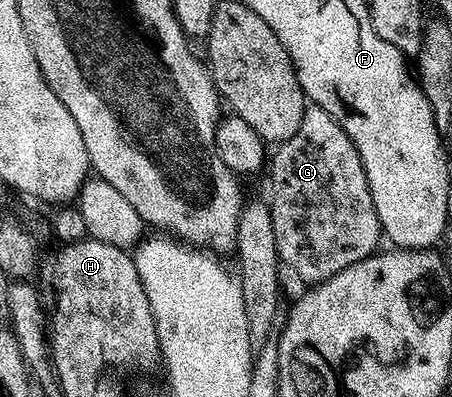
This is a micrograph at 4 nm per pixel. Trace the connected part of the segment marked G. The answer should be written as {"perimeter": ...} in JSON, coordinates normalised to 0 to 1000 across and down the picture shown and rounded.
{"perimeter":[[[684,262],[668,290],[668,310],[659,310],[659,330],[650,330],[650,340],[642,340],[642,350],[617,358],[608,375],[611,388],[604,395],[600,388],[597,395],[597,426],[602,416],[602,501],[597,499],[597,519],[604,542],[606,594],[613,602],[613,642],[631,670],[637,665],[668,705],[681,708],[679,715],[692,720],[748,693],[748,683],[765,683],[765,673],[823,645],[843,625],[845,579],[836,552],[836,531],[827,521],[827,501],[819,491],[819,471],[810,451],[810,431],[801,421],[801,401],[792,390],[792,370],[783,370],[774,340],[765,340],[765,330],[757,330],[757,320],[728,285],[712,280],[712,270]]]}

